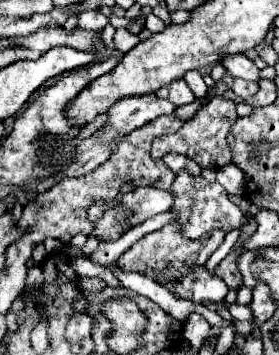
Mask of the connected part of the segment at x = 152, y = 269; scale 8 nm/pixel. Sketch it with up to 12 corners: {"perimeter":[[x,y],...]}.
{"perimeter":[[178,223],[136,241],[116,265],[180,279],[226,231],[188,239]]}

